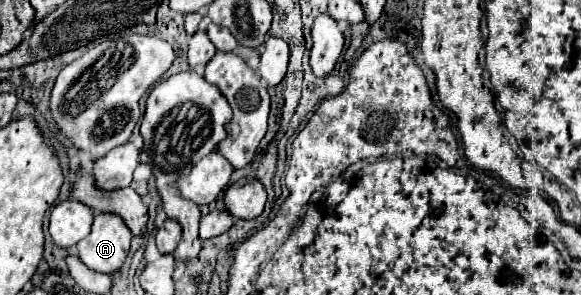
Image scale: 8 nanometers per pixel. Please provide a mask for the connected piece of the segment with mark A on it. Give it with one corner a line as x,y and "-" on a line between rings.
96,213
92,231
76,249
84,265
100,273
114,273
126,261
132,233
126,229
122,217
114,213

